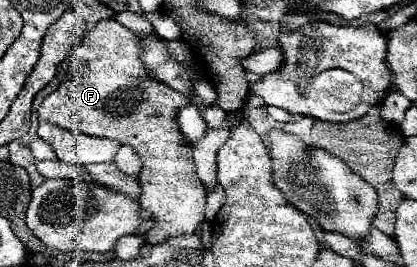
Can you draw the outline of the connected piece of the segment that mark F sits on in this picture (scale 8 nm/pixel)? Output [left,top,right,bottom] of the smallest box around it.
[38,19,206,243]

